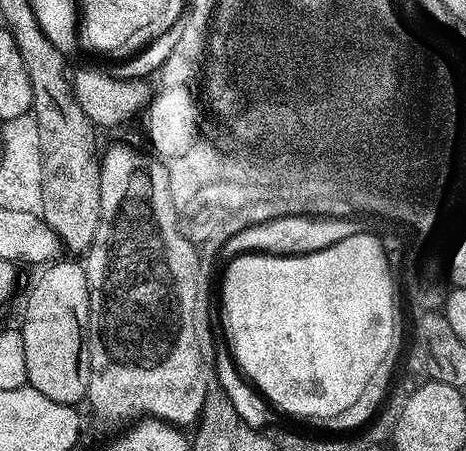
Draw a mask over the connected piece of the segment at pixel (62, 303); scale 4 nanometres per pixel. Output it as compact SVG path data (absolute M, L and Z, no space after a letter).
M55 260L44 269L27 298L27 311L23 314L21 333L25 348L25 365L28 369L26 385L32 386L41 396L66 406L82 403L87 396L90 378L90 344L88 342L88 271L75 262Z

